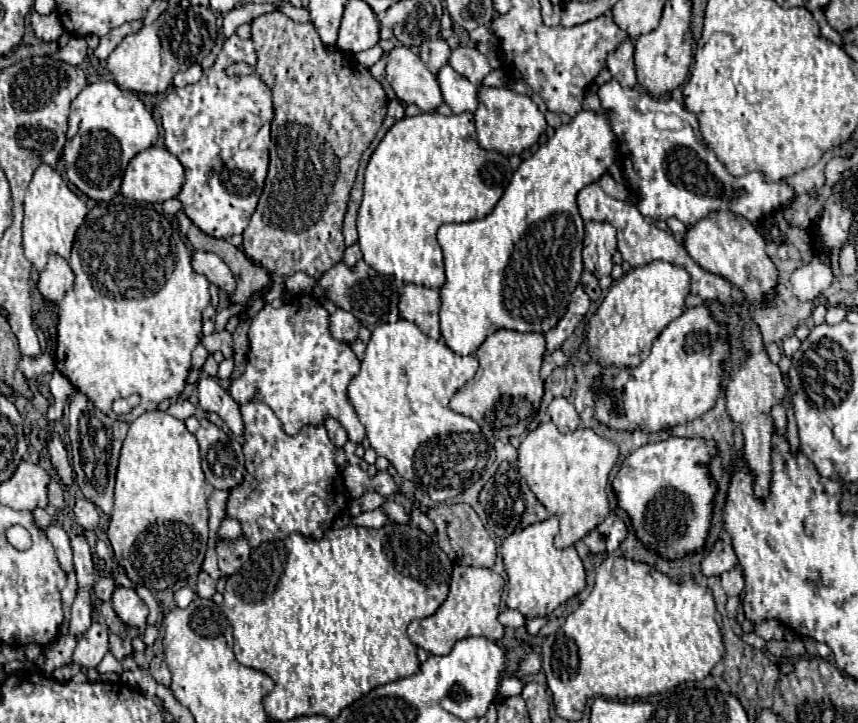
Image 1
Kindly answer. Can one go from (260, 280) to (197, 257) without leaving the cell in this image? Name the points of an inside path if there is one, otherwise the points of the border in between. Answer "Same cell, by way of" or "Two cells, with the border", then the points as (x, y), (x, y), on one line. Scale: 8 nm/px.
Two cells, with the border (195, 250), (213, 252), (230, 267), (237, 284), (232, 294), (227, 296)

